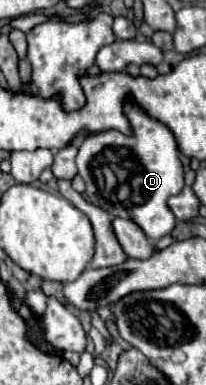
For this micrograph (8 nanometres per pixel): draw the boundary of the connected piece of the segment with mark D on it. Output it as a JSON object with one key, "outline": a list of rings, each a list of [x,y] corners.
{"outline":[[[131,98],[123,104],[125,116],[131,122],[131,136],[117,130],[103,130],[83,136],[77,154],[79,176],[87,184],[91,204],[103,208],[117,218],[133,220],[147,238],[159,240],[175,228],[175,216],[167,206],[167,198],[183,188],[183,164],[173,132],[159,120],[151,118]]]}

